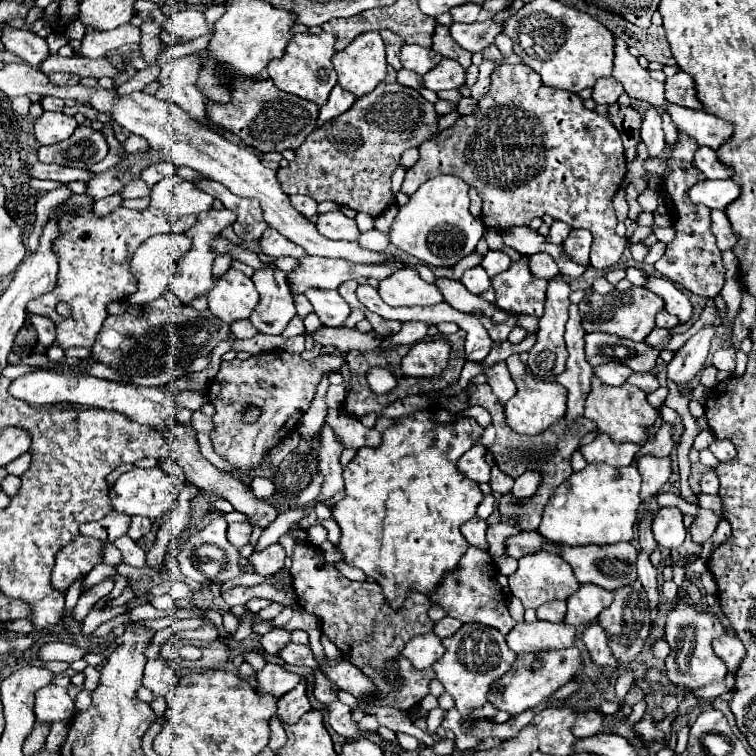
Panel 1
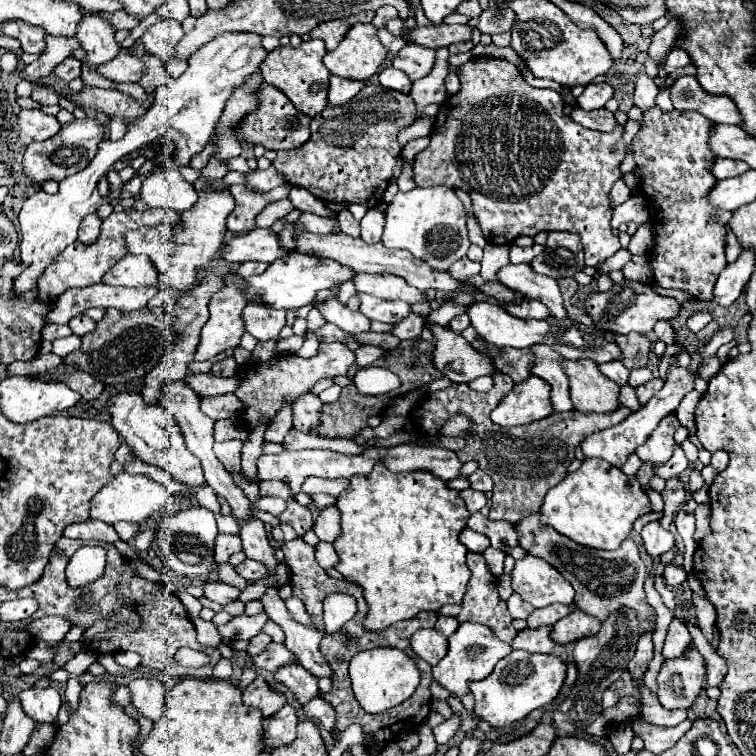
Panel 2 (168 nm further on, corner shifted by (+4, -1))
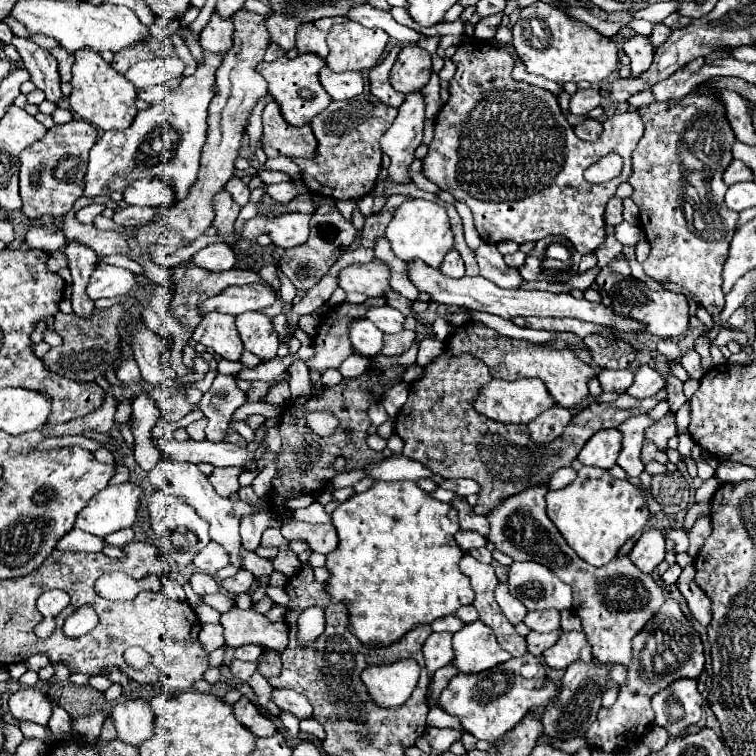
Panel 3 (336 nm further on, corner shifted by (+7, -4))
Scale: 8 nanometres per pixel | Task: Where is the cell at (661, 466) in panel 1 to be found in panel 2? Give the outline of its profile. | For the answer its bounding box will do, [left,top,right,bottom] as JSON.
[636,412,680,466]

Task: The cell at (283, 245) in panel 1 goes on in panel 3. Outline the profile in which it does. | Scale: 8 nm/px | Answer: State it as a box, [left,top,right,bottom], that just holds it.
[191,243,237,273]

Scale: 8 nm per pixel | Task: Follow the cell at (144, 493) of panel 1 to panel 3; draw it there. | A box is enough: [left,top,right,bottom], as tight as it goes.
[75,483,141,537]

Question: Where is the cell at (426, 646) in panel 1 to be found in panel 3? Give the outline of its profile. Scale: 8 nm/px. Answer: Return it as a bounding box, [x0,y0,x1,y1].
[423,633,455,675]

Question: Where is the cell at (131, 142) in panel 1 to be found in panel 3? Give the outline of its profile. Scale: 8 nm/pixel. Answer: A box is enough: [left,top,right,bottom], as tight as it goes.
[69,49,137,131]

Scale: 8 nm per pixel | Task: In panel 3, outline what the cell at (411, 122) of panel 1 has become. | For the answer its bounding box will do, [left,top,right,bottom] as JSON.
[293,93,397,199]

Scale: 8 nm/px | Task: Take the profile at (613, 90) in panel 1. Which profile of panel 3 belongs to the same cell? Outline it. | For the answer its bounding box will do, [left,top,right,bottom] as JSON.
[569,89,601,115]

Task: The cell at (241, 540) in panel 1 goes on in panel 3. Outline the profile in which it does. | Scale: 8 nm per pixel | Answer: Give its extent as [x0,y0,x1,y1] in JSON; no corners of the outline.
[193,541,229,575]

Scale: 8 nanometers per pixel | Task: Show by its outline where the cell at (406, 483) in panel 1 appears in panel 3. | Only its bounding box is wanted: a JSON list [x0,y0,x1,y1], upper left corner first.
[325,481,475,645]

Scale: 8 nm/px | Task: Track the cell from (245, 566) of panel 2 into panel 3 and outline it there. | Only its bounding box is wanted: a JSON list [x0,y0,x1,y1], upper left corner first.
[221,569,253,595]

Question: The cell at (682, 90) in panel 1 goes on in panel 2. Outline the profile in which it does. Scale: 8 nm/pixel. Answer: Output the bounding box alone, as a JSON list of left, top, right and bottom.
[670,76,740,126]

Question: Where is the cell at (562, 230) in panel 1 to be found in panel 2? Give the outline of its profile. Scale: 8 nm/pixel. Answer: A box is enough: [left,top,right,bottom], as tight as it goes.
[510,244,544,264]

